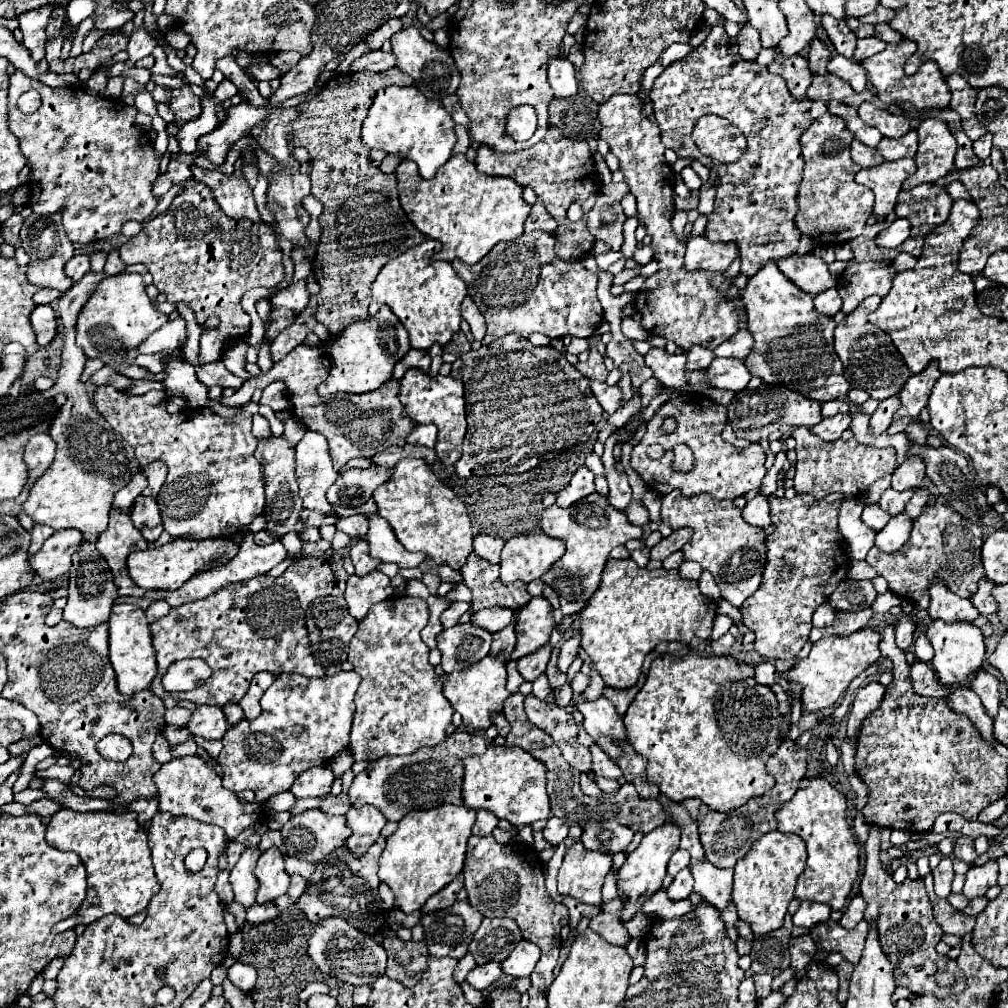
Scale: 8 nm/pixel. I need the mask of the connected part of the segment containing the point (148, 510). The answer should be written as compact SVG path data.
M139 495L133 505L133 511L131 511L131 521L149 543L157 541L159 535L163 533L161 513L159 513L159 505L157 505L155 497Z

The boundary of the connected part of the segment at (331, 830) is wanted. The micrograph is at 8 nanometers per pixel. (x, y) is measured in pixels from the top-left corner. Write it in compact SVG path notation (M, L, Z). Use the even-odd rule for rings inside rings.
M311 809L311 811L305 811L301 815L291 817L289 823L281 829L281 835L285 841L287 855L299 857L301 861L309 861L309 863L317 865L319 861L325 861L331 851L345 845L347 837L351 835L351 829L347 827L345 815L327 815L321 809Z

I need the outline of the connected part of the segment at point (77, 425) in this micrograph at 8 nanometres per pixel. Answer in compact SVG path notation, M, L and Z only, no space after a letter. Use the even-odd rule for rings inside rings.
M89 271L79 283L75 283L59 299L59 317L61 317L63 335L65 335L63 337L65 347L61 355L63 363L61 363L55 386L43 395L46 399L52 399L59 393L65 393L68 398L67 403L61 407L61 413L57 415L57 419L53 421L49 429L51 439L57 443L55 461L45 471L45 475L39 477L27 501L23 503L23 511L35 523L49 525L55 531L79 529L81 533L91 533L91 535L103 533L103 529L107 529L107 523L109 523L109 511L113 507L115 493L123 489L123 485L127 485L127 481L131 481L131 477L137 471L141 471L141 465L131 445L127 445L127 441L123 441L123 437L119 437L119 433L115 433L111 425L103 421L103 417L97 413L95 405L91 403L85 387L79 383L79 377L85 367L85 357L83 357L83 351L79 351L75 343L75 321L79 317L79 309L83 309L83 303L89 301L91 293L95 291L95 285L99 285L103 275L105 273ZM93 445L97 445L99 449L93 449L95 453L87 457L87 461L83 461L85 457L81 457L79 451L85 451Z

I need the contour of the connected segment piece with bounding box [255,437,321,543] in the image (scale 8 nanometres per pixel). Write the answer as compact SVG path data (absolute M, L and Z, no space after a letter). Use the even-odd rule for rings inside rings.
M271 437L267 441L259 441L255 457L263 465L263 479L265 479L265 513L263 513L265 521L267 521L265 531L275 535L277 539L295 531L295 533L299 533L299 539L303 539L305 543L319 541L321 539L319 529L311 529L311 527L303 525L303 521L299 519L303 505L301 505L297 477L295 477L295 449L289 447L285 437Z

